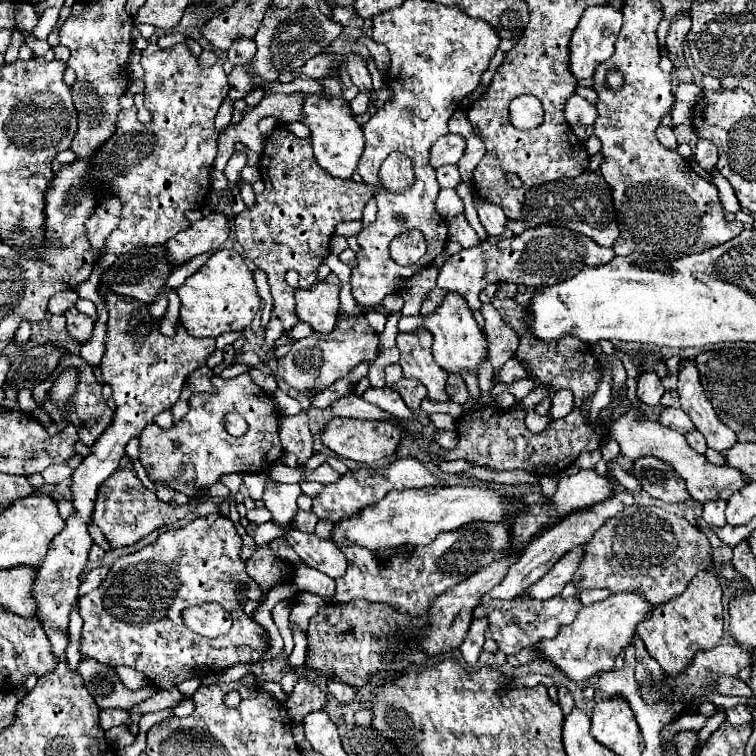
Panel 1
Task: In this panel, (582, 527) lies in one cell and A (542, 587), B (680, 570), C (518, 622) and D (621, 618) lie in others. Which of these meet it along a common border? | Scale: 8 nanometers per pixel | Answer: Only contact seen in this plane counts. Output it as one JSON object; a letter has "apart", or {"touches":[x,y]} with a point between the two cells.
{"A":{"touches":[553,565]},"B":{"touches":[602,525]},"C":{"touches":[503,599]},"D":"apart"}

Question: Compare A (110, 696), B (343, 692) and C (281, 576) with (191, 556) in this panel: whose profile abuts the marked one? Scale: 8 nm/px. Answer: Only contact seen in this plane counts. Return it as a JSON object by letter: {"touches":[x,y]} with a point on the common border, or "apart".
{"A":{"touches":[98,661]},"B":"apart","C":{"touches":[253,580]}}

